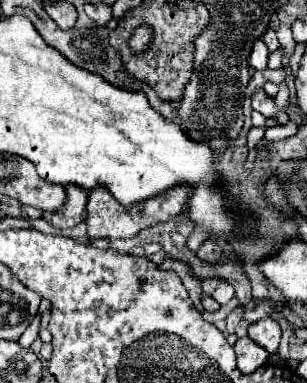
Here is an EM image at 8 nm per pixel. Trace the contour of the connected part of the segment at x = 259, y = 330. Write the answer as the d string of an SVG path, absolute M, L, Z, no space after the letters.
M265 317L259 319L257 323L251 323L247 329L247 335L261 347L265 347L269 353L277 351L277 345L281 341L281 327L275 319Z

